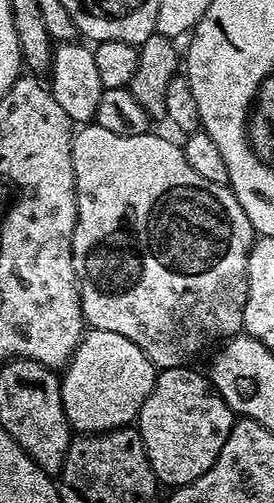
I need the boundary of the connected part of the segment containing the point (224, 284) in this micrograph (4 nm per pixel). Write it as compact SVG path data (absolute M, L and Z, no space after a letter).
M96 122L78 127L73 134L73 149L71 150L71 162L75 170L75 194L77 195L77 225L75 226L75 234L73 235L73 261L75 262L75 270L77 271L77 285L81 291L81 309L85 315L86 325L90 329L98 328L99 330L111 330L111 334L123 334L123 338L131 338L131 342L135 342L139 346L139 350L143 350L143 354L147 354L147 358L158 369L162 368L184 368L194 363L196 356L201 356L209 347L220 345L222 342L232 340L244 329L243 310L247 306L247 258L249 252L253 248L255 233L251 222L247 218L247 214L243 210L243 206L239 206L239 202L235 198L233 189L215 182L207 182L207 178L202 178L185 157L185 149L180 143L177 144L173 140L168 140L165 136L156 136L156 131L150 130L143 134L111 134L111 130L103 130L103 126L99 126Z

